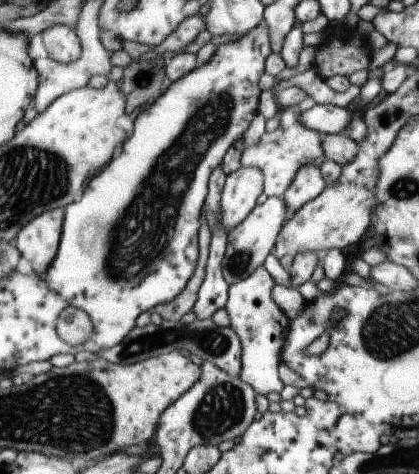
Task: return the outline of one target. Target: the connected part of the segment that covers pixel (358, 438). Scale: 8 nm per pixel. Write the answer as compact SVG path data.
M340 415L334 426L335 437L343 454L375 453L380 446L380 436L372 424L366 420L356 420L354 416Z

